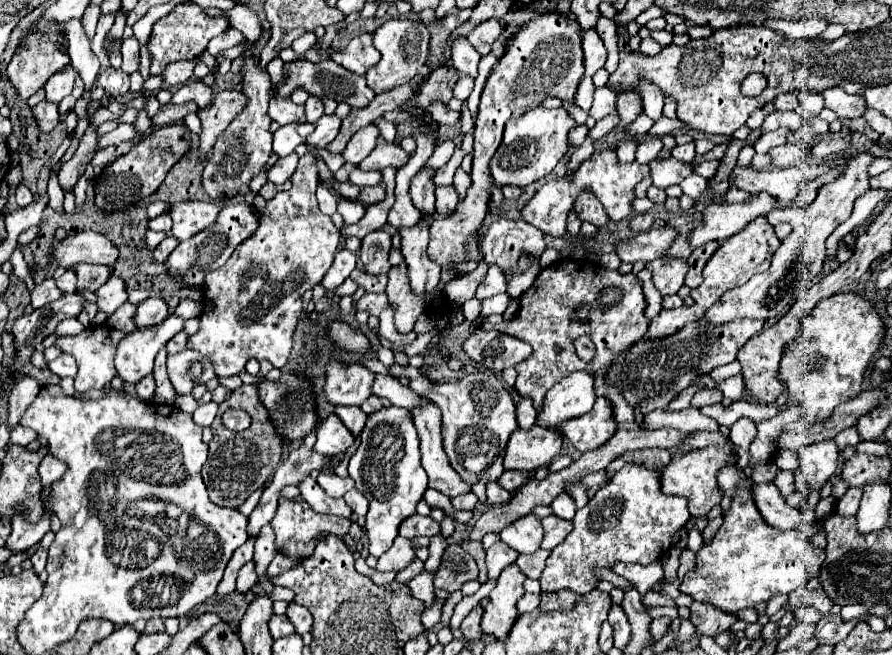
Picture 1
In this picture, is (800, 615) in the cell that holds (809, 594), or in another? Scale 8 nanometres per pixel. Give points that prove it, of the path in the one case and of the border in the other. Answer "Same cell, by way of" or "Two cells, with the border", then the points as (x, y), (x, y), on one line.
Two cells, with the border (795, 609), (800, 609), (800, 607), (812, 606), (814, 607), (814, 609), (817, 609), (823, 616)

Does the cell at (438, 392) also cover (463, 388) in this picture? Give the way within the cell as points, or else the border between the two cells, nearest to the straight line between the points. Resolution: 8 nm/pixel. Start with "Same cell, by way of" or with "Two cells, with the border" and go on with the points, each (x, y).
Same cell, by way of (450, 390)

